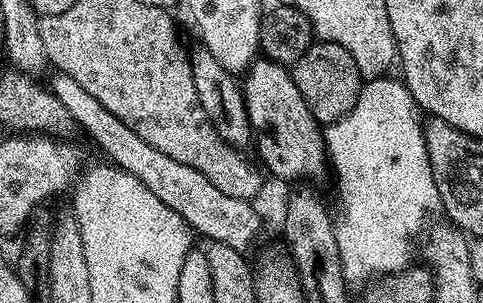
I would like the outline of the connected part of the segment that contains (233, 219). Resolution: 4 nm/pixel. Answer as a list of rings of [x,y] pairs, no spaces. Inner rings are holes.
[[[54,72],[49,75],[48,89],[72,112],[75,125],[84,130],[88,137],[107,154],[109,161],[118,166],[124,172],[136,176],[152,196],[157,196],[176,212],[176,216],[184,219],[187,226],[195,235],[203,234],[210,242],[228,244],[228,248],[236,248],[243,252],[249,251],[249,246],[258,238],[258,233],[262,230],[262,218],[254,211],[253,201],[227,196],[225,192],[220,192],[204,172],[196,172],[196,168],[188,168],[188,164],[180,164],[180,160],[172,160],[172,156],[164,156],[164,152],[159,152],[148,144],[148,140],[140,140],[124,120],[116,120],[96,96],[92,96],[72,76],[61,72]]]

